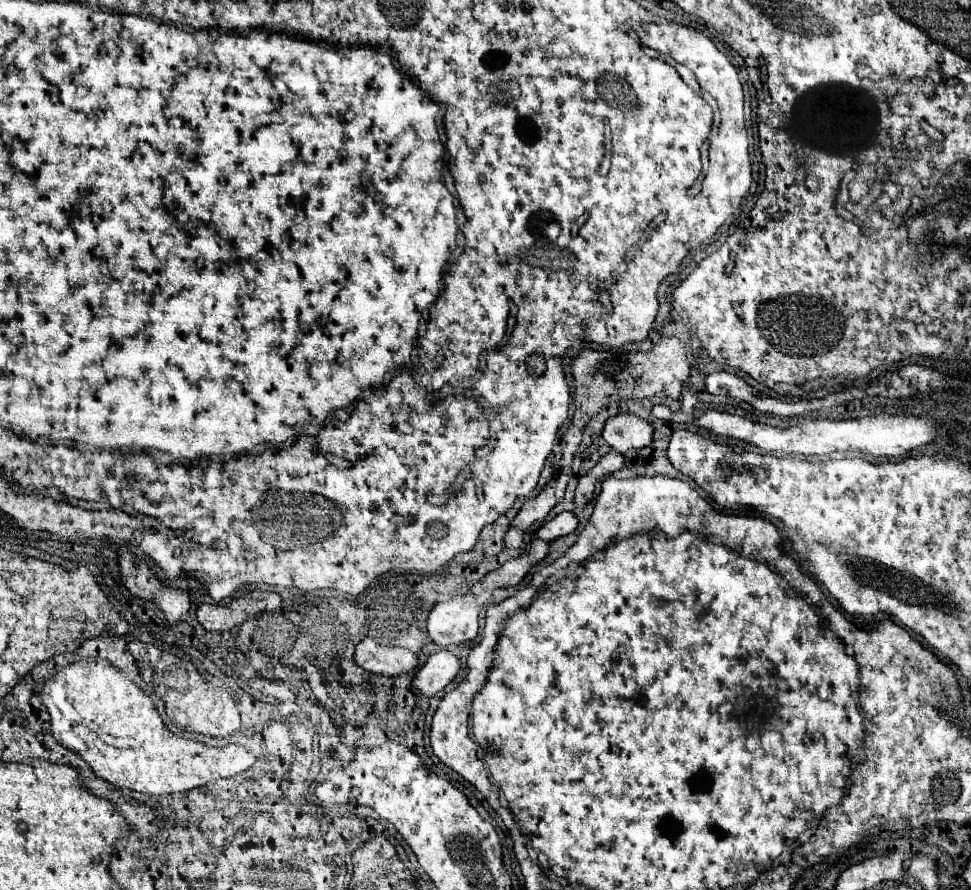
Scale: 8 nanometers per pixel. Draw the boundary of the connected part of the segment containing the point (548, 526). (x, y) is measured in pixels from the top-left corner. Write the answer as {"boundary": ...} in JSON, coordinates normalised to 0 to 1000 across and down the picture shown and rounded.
{"boundary":[[[579,574],[575,576],[571,583],[566,583],[564,588],[560,588],[554,597],[552,603],[556,603],[558,608],[571,608],[575,603],[581,603],[585,599],[589,599],[595,592],[595,583],[591,576],[587,574]]]}

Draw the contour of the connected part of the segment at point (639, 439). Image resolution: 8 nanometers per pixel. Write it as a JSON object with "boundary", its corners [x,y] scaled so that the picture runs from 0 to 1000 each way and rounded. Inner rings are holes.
{"boundary":[[[653,466],[628,469],[620,484],[622,496],[636,509],[649,504],[661,504],[671,498],[671,478],[665,471]]]}

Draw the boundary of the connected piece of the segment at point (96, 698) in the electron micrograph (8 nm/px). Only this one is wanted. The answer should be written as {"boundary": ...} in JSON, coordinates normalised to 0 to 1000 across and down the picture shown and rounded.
{"boundary":[[[103,738],[74,745],[49,763],[43,774],[43,788],[51,801],[56,830],[72,844],[78,844],[103,875],[115,880],[117,884],[130,884],[152,893],[192,891],[200,884],[225,878],[225,873],[241,873],[249,869],[249,864],[257,864],[257,855],[262,855],[262,846],[257,846],[249,833],[235,835],[231,839],[212,839],[177,826],[169,817],[159,790],[154,790],[154,783],[130,763],[128,756],[122,756],[122,752],[115,752],[115,747]]]}

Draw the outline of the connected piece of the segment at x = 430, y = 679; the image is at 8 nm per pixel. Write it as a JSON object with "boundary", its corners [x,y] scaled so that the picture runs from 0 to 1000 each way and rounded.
{"boundary":[[[459,729],[447,734],[441,738],[439,747],[428,756],[424,770],[433,776],[437,783],[447,783],[451,776],[455,776],[472,756],[474,743]]]}

